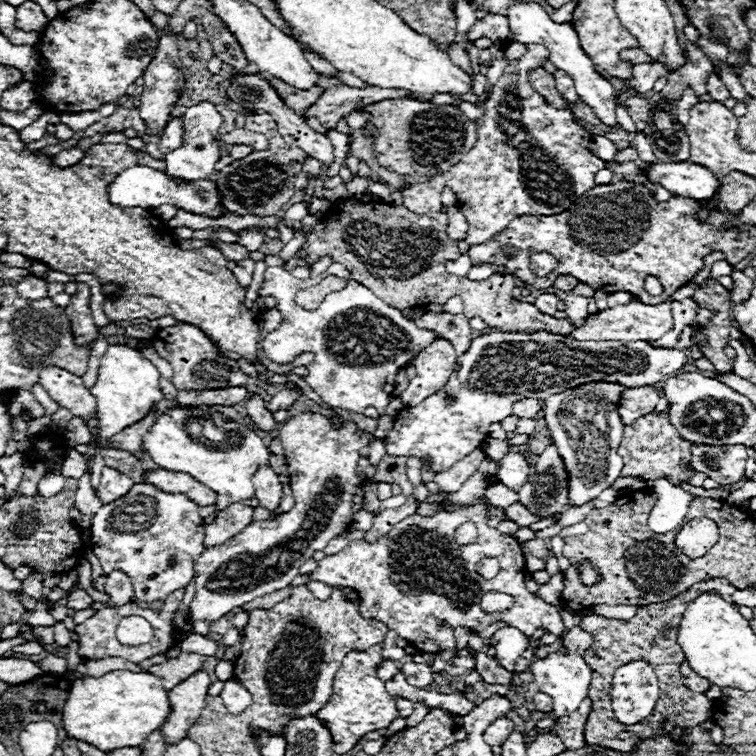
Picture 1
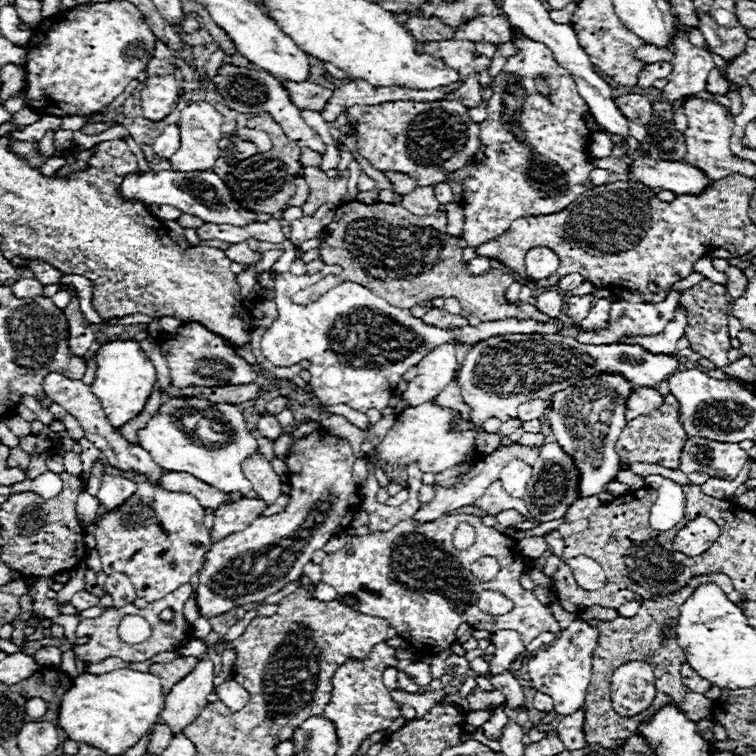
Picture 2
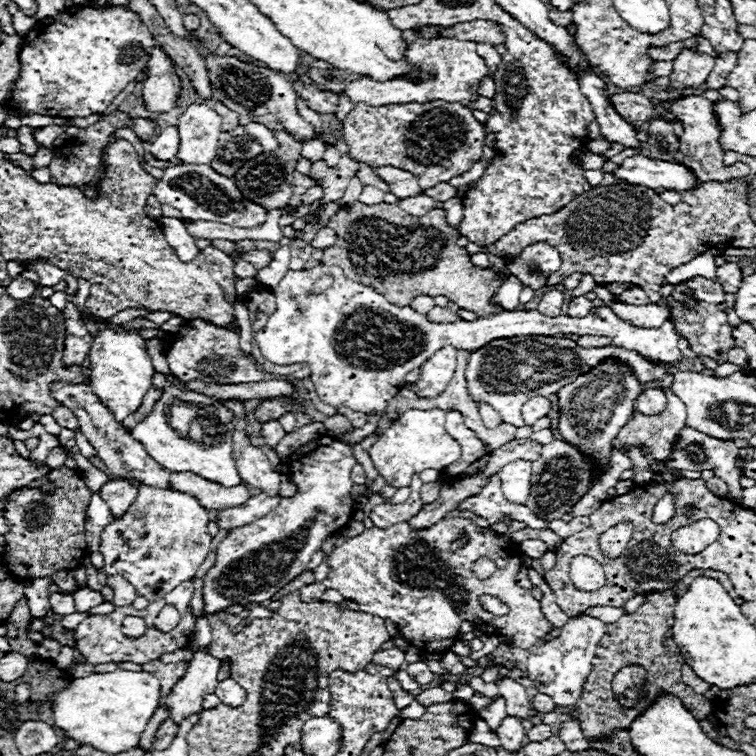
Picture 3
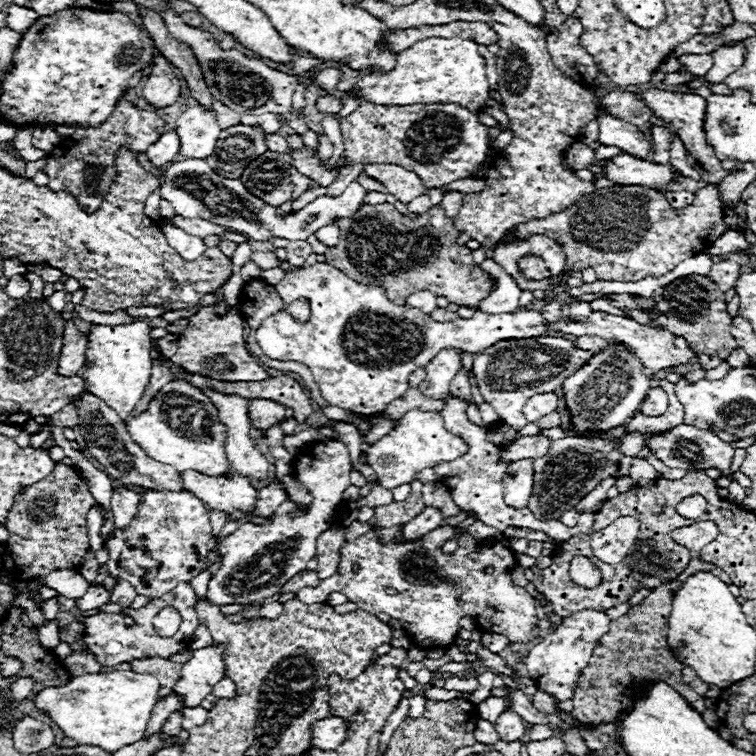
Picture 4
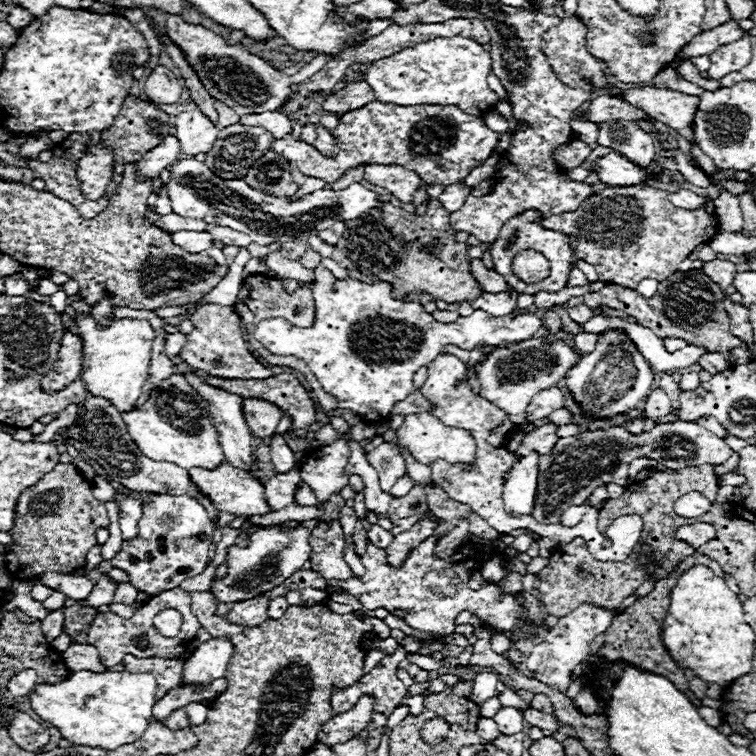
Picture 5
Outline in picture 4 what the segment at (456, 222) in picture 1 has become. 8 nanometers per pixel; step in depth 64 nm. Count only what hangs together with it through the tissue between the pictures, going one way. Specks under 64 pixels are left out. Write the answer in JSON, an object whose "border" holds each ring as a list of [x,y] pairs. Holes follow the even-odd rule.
{"border":[[[460,192],[444,194],[444,198],[442,198],[440,206],[444,208],[444,212],[446,212],[446,216],[448,216],[448,218],[458,216],[458,212],[460,212],[460,208],[462,208],[462,198],[464,198],[464,194],[460,194]]]}

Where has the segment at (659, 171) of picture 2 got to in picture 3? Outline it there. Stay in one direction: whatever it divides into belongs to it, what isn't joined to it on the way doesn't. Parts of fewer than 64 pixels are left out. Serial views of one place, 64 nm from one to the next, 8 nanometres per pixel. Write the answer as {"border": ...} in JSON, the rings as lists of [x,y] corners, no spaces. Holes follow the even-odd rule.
{"border":[[[640,154],[626,158],[614,170],[614,176],[630,184],[642,184],[656,192],[664,192],[664,190],[686,192],[686,190],[694,190],[700,182],[698,176],[684,164],[650,160]]]}

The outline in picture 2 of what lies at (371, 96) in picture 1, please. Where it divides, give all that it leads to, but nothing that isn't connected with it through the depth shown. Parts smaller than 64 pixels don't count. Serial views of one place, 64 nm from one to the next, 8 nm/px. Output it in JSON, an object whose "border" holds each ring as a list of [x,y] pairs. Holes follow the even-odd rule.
{"border":[[[364,80],[348,82],[342,88],[336,88],[332,92],[332,98],[326,102],[326,106],[320,110],[322,118],[326,122],[334,122],[344,108],[350,108],[354,104],[382,104],[382,102],[396,102],[396,100],[412,100],[412,102],[432,102],[442,100],[444,94],[458,90],[460,84],[454,84],[454,88],[434,88],[434,90],[412,90],[402,86],[372,86]]]}

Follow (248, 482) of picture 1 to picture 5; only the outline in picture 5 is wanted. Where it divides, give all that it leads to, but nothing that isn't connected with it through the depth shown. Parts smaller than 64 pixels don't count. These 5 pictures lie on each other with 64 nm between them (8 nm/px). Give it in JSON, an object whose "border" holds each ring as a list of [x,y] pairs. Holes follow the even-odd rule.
{"border":[[[174,374],[170,380],[162,382],[150,394],[150,400],[142,406],[142,410],[130,410],[122,414],[124,424],[132,436],[132,440],[150,456],[152,460],[172,462],[180,468],[206,468],[214,470],[224,462],[224,454],[220,448],[218,430],[210,422],[208,402],[186,382],[184,376]],[[182,428],[190,428],[193,433],[187,433]]]}

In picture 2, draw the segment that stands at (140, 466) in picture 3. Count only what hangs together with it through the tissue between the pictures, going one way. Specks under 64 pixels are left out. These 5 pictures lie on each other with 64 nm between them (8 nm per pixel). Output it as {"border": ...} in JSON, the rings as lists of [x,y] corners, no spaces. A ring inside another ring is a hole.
{"border":[[[50,372],[44,378],[42,386],[44,386],[46,396],[50,396],[50,400],[64,400],[64,410],[80,420],[80,424],[86,432],[86,438],[90,442],[94,442],[96,448],[102,450],[102,456],[110,462],[110,466],[120,468],[120,470],[134,470],[138,474],[146,474],[150,482],[156,482],[158,476],[162,476],[164,470],[158,468],[158,464],[154,464],[154,460],[150,458],[150,454],[142,446],[130,446],[126,440],[122,440],[122,436],[118,432],[114,432],[114,428],[110,428],[110,422],[106,420],[106,416],[102,412],[100,400],[90,392],[90,386],[86,386],[82,380],[74,380],[74,378],[68,378],[64,374],[58,374],[58,372]]]}

